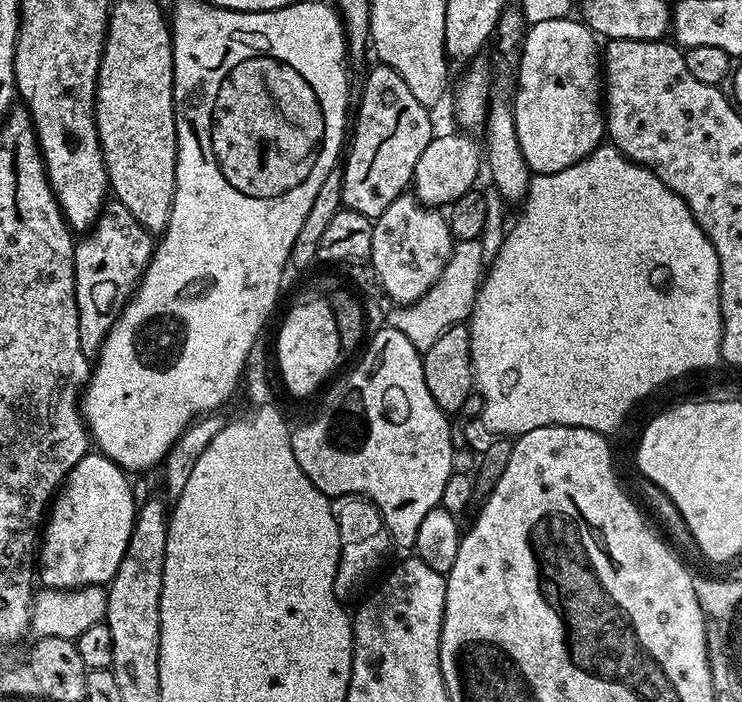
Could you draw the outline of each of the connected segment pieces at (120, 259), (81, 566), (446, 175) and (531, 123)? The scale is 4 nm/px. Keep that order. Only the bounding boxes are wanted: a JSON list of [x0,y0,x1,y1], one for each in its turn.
[[74,198,153,358],[38,450,138,588],[410,131,482,206],[512,19,606,176]]

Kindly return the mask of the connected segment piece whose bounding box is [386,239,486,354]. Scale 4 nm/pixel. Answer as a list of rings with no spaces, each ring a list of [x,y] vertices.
[[[461,240],[453,245],[452,257],[448,260],[446,266],[443,268],[443,274],[440,276],[438,282],[430,288],[422,299],[416,300],[412,304],[397,305],[390,308],[388,314],[387,325],[396,330],[401,330],[402,334],[410,342],[414,343],[417,350],[425,352],[433,346],[434,342],[441,337],[450,326],[458,323],[465,323],[472,314],[473,304],[477,298],[477,290],[480,288],[480,282],[483,280],[483,274],[486,270],[486,256],[484,260],[483,241],[479,240]]]

